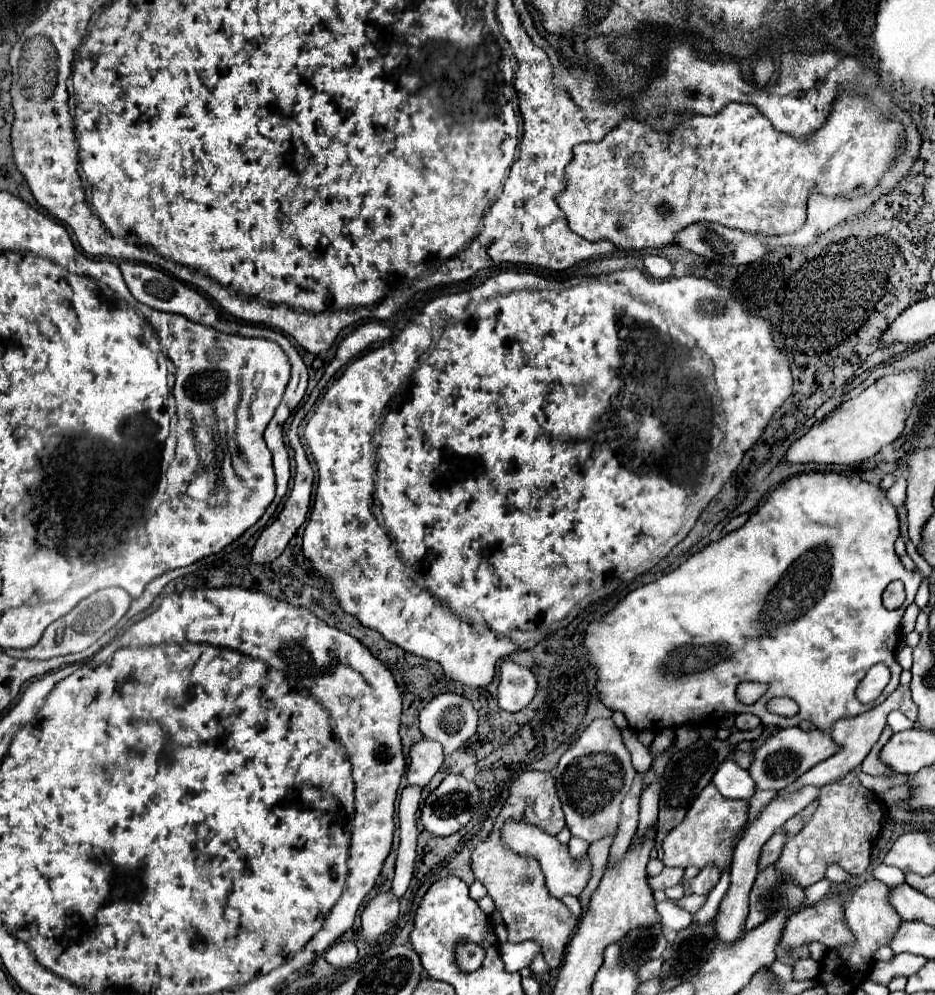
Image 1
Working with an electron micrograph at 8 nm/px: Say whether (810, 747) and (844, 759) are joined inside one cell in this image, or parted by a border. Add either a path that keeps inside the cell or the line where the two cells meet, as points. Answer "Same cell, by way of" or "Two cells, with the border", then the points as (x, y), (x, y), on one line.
Two cells, with the border (803, 774), (806, 774), (806, 771), (809, 771), (814, 765), (829, 759), (838, 752), (839, 747), (837, 743), (834, 743), (829, 733)

